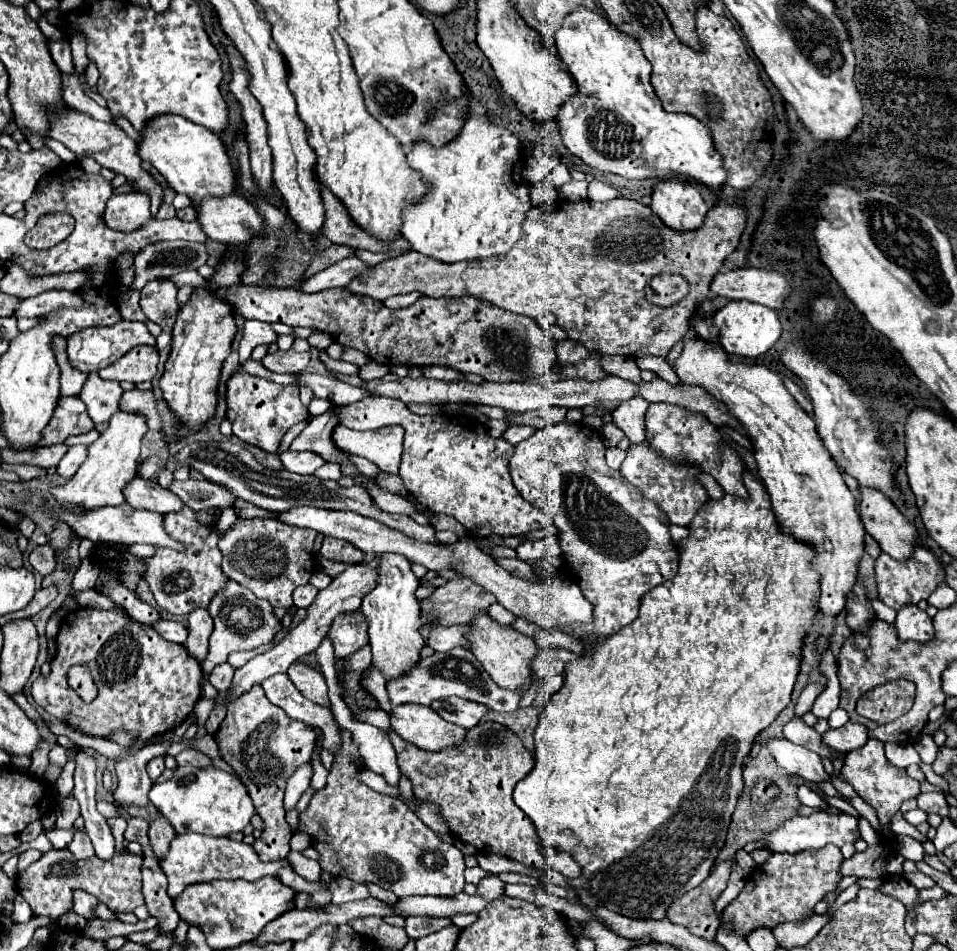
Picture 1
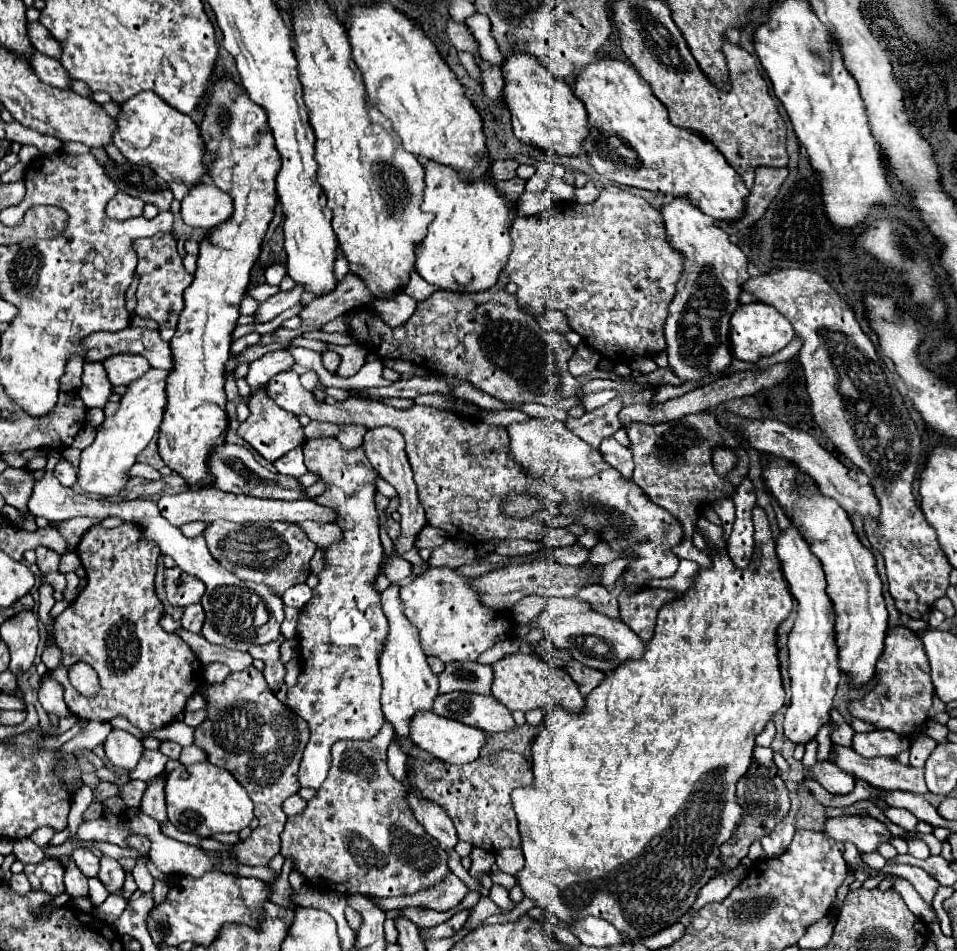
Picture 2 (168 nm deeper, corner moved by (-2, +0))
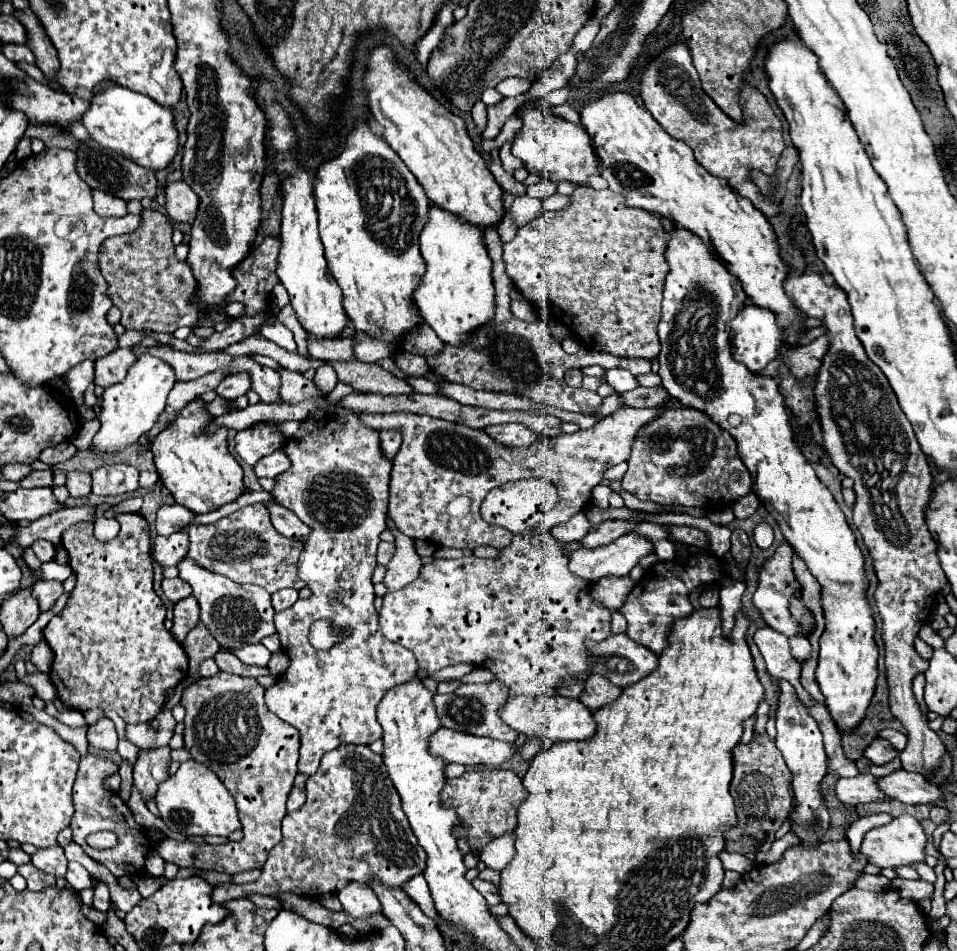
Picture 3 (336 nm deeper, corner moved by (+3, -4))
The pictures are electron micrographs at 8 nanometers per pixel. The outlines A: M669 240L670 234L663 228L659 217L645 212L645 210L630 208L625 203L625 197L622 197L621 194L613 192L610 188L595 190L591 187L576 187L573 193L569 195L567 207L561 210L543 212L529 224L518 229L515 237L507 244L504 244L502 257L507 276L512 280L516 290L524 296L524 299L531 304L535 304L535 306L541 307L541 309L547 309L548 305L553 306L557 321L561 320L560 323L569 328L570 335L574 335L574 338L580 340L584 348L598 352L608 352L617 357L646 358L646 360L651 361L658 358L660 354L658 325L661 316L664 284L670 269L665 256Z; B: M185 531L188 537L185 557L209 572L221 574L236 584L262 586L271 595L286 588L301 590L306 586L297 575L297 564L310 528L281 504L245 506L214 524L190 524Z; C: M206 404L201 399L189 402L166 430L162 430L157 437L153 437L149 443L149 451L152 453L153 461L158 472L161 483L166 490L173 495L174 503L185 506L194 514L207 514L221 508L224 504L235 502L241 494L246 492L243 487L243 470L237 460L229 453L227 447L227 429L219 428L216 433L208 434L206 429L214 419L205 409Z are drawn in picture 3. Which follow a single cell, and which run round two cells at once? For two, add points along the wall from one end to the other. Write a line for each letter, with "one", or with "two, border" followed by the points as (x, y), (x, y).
A: one
B: two, border (263, 505), (268, 510), (272, 525), (286, 537), (295, 538), (301, 543)
C: one

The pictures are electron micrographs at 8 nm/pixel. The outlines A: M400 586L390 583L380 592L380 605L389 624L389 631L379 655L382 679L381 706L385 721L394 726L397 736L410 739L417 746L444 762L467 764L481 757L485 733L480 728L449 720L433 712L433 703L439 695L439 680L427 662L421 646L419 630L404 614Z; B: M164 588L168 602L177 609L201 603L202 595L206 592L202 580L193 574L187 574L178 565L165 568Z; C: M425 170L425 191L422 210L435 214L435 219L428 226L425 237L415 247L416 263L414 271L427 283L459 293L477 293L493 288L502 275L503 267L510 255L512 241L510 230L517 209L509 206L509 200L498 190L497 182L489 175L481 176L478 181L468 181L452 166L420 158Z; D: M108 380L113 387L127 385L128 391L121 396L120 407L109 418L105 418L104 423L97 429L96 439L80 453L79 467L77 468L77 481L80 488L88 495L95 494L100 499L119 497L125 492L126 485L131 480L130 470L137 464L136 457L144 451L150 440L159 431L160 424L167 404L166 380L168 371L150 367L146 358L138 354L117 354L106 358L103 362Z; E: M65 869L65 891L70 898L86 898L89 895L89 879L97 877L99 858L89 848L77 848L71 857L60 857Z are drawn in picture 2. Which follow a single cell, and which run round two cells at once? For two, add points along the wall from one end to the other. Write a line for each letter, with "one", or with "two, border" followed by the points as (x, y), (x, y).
A: two, border (432, 711), (419, 711), (412, 717), (408, 722), (409, 738)
B: one
C: one
D: two, border (150, 369), (138, 378), (127, 385)
E: two, border (71, 857), (70, 859), (74, 864), (89, 878)

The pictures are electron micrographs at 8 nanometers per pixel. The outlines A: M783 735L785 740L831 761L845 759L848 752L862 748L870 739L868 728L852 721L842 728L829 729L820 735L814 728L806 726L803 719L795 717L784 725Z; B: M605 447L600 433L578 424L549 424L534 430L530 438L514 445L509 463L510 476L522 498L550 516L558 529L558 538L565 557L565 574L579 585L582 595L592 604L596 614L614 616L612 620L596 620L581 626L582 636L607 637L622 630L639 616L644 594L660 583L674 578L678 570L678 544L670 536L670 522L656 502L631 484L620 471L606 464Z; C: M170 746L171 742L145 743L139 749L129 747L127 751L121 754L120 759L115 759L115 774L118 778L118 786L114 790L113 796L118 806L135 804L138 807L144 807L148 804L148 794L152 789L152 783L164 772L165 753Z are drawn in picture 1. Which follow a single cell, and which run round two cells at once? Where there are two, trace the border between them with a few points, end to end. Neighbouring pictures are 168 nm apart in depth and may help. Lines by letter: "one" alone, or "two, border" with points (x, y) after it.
A: two, border (823, 735), (822, 738), (828, 745), (846, 753)
B: one
C: two, border (164, 756), (157, 755), (152, 757), (145, 765), (147, 774), (153, 780)

